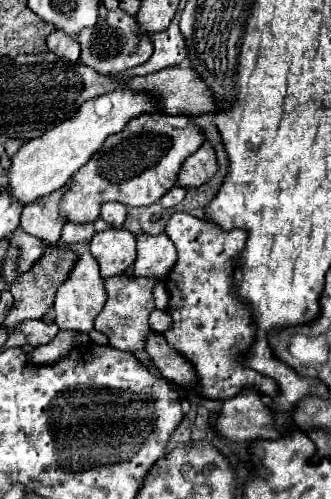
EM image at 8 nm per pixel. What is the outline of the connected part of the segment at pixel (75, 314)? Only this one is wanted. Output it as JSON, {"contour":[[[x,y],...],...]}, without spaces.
{"contour":[[[84,251],[84,253],[78,255],[68,279],[56,291],[56,299],[54,299],[54,315],[56,315],[56,319],[54,319],[54,323],[60,329],[90,333],[92,327],[94,327],[96,315],[104,307],[104,301],[106,301],[104,279],[100,277],[100,271],[98,271],[98,265],[96,265],[96,259],[92,257],[92,253]]]}

